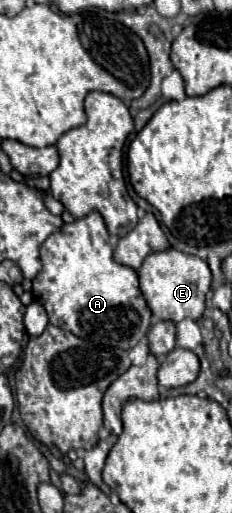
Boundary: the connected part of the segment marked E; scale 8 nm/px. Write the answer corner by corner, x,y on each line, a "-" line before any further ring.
173,247
164,251
154,251
144,259
142,267
138,269
138,277
140,291
148,307
152,309
152,315
156,315
158,319
178,323
186,317
198,319
204,313
206,309
204,297
210,291
212,273
208,269
208,263
202,261
200,257
176,251

